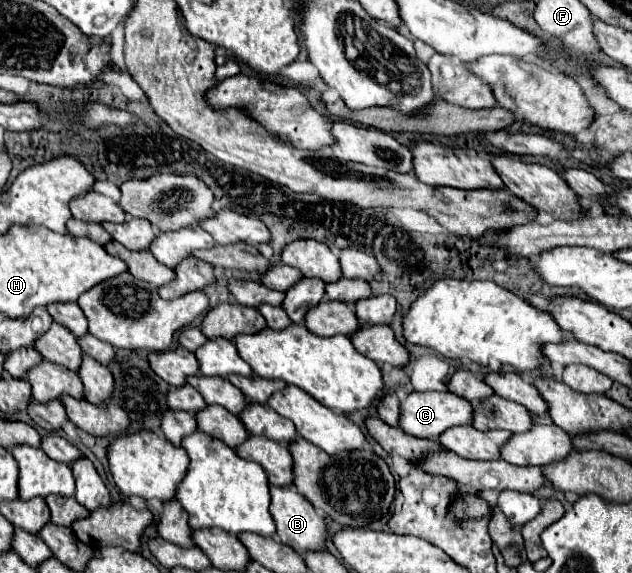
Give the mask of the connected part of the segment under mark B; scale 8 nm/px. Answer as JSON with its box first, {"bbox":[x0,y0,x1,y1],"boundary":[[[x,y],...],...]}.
{"bbox":[269,487,325,553],"boundary":[[[269,487],[271,491],[271,517],[275,521],[277,527],[277,537],[281,543],[293,547],[297,553],[305,553],[307,549],[323,549],[323,541],[325,541],[325,521],[323,517],[315,511],[315,507],[311,507],[311,503],[299,495],[299,491],[295,491],[295,487]]]}

